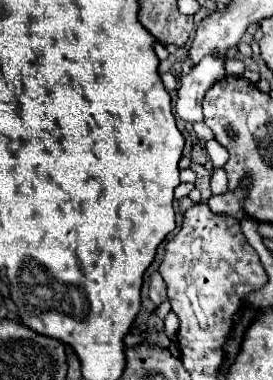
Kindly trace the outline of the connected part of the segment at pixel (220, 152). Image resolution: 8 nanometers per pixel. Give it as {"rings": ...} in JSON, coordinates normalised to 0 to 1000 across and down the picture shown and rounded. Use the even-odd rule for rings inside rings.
{"rings":[[[769,366],[769,371],[755,376],[755,403],[762,403],[784,445],[821,439],[821,429],[835,424],[835,397],[828,397],[799,371],[784,371],[784,366]]]}

